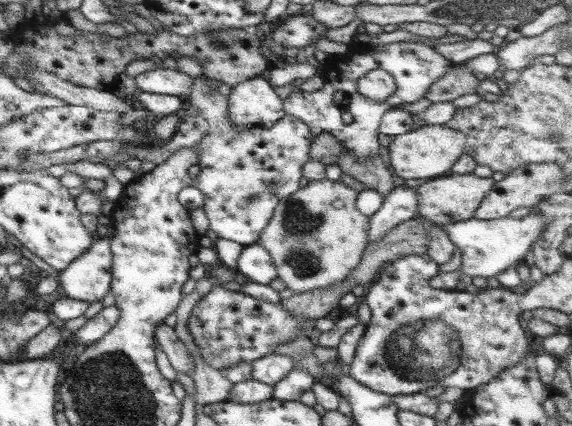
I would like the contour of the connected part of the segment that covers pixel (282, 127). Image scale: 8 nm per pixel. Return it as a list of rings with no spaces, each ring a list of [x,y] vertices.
[[[202,74],[193,77],[189,96],[182,100],[184,107],[193,106],[197,114],[185,115],[173,136],[159,144],[157,150],[152,150],[151,144],[136,147],[115,138],[48,154],[26,155],[18,170],[32,172],[53,165],[71,164],[89,157],[106,159],[117,154],[127,154],[131,159],[137,159],[141,163],[152,162],[155,166],[167,161],[177,150],[196,148],[199,174],[188,182],[203,194],[202,208],[208,221],[209,235],[216,239],[231,240],[241,246],[257,243],[261,230],[270,222],[273,210],[279,202],[298,190],[302,167],[310,160],[309,146],[314,137],[304,122],[285,114],[273,124],[235,130],[233,124],[227,120],[228,99],[218,91],[211,90],[206,79]]]

